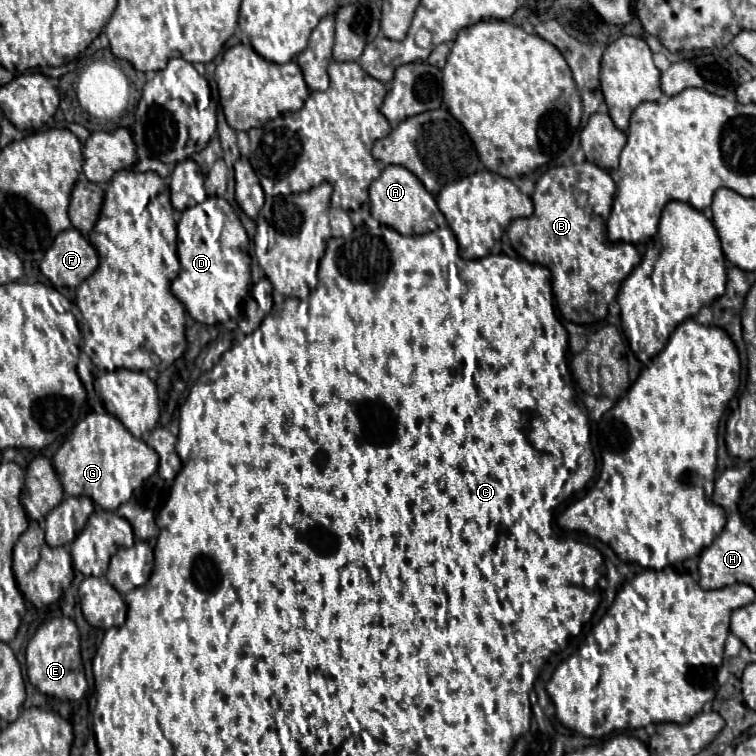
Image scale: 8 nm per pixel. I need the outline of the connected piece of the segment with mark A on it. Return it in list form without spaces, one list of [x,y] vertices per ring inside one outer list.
[[[387,166],[381,176],[369,186],[371,216],[381,224],[397,230],[399,234],[427,234],[439,228],[439,222],[445,226],[445,218],[439,212],[433,194],[425,190],[415,174],[403,166]]]

